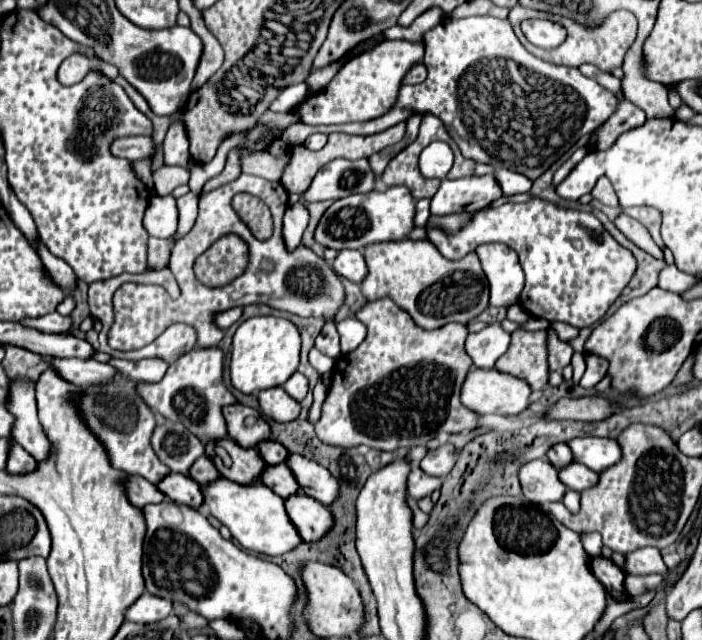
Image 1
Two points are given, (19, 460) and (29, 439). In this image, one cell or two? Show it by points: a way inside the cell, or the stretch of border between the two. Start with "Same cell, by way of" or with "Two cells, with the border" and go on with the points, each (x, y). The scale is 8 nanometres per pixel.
Two cells, with the border (14, 442), (18, 442), (18, 445), (21, 445), (30, 455), (32, 455), (34, 459), (36, 459), (36, 461), (39, 462)

